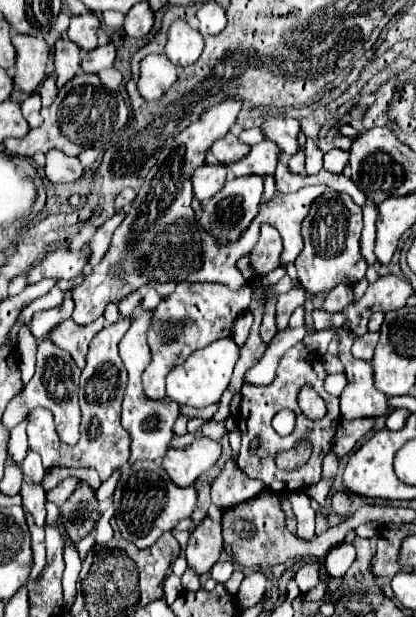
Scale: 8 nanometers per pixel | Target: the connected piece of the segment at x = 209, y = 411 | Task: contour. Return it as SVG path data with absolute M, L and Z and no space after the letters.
M213 404L213 406L207 406L207 408L203 408L203 410L193 410L193 408L181 406L181 414L183 414L183 416L189 416L189 418L209 420L209 418L213 418L213 414L217 412L217 406L219 406L219 404Z

